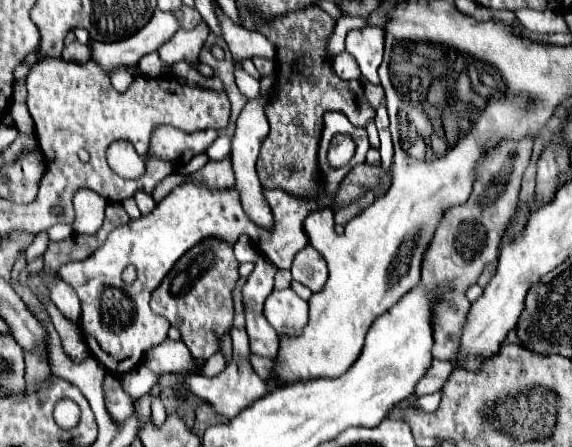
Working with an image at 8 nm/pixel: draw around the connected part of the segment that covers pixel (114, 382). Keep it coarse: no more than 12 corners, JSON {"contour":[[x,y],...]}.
{"contour":[[104,378],[106,408],[116,420],[132,414],[130,396],[118,378]]}

